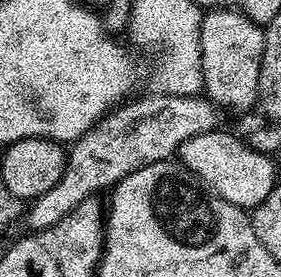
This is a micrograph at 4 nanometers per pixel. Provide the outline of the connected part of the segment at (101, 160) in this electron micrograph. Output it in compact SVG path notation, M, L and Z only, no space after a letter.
M155 92L153 96L127 100L69 146L60 183L29 202L24 213L27 230L52 227L84 199L101 194L101 189L113 190L120 179L132 175L132 171L140 171L140 167L171 160L192 135L204 135L223 124L219 106L205 95L177 97Z

